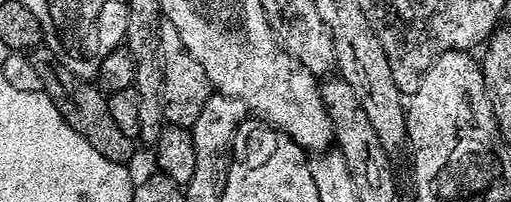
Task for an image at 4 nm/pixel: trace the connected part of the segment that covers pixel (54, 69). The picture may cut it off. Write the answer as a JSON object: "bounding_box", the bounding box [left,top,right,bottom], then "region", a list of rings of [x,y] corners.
{"bounding_box":[28,44,136,163],"region":[[[45,44],[29,51],[28,57],[32,68],[36,68],[36,76],[40,76],[42,81],[42,93],[52,100],[52,104],[56,104],[56,112],[64,116],[66,123],[76,132],[80,132],[80,136],[84,136],[84,140],[88,140],[88,144],[92,144],[92,148],[96,148],[96,152],[104,156],[104,160],[129,163],[131,161],[129,158],[134,154],[136,142],[135,139],[124,136],[116,120],[112,120],[107,95],[97,85],[68,72],[68,68],[64,68],[64,64],[56,60],[54,53]]]}

